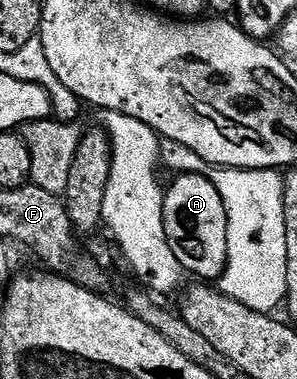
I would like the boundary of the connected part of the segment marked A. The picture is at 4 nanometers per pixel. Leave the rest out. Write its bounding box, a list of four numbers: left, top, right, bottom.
[163,174,229,281]

